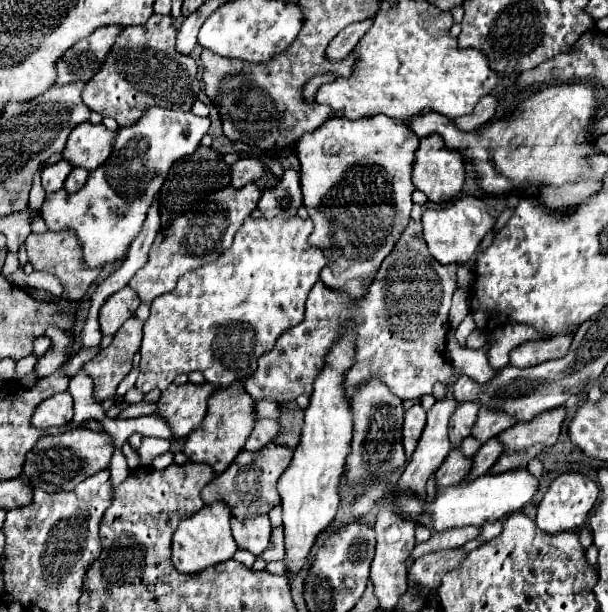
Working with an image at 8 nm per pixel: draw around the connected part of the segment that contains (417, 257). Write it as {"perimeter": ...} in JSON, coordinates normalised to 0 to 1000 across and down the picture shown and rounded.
{"perimeter":[[[674,358],[671,374],[632,423],[599,485],[579,489],[569,475],[543,475],[530,459],[513,469],[497,528],[464,544],[447,574],[424,587],[418,609],[401,619],[401,636],[418,655],[441,652],[461,662],[480,658],[493,645],[510,649],[516,623],[536,596],[536,577],[566,534],[586,544],[586,590],[563,623],[569,652],[579,652],[589,632],[609,619],[625,619],[661,655],[711,645],[717,626],[747,626],[757,609],[734,587],[730,567],[740,538],[737,505],[750,472],[750,436],[727,433],[707,417],[694,391],[694,364]]]}

